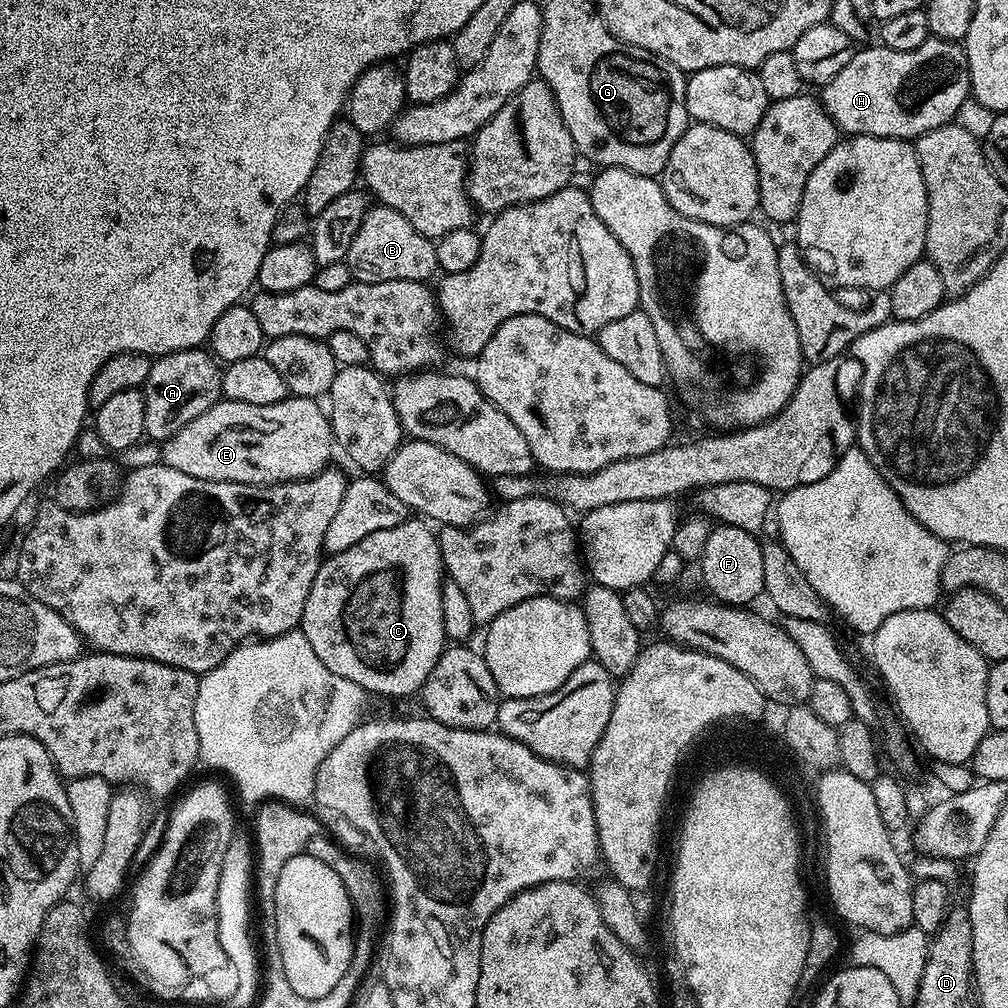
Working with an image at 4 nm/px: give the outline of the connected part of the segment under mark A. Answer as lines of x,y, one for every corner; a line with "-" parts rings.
203,347
178,350
152,360
150,374
142,386
146,402
145,437
149,441
163,442
178,434
186,422
194,422
198,414
214,407
221,399
221,369
217,361

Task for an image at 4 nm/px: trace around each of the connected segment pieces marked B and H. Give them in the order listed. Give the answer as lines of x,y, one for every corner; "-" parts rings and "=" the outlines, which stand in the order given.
383,206
369,207
368,213
362,218
362,226
358,226
358,234
354,234
354,242
350,242
350,250
346,257
349,270
352,271
353,281
361,284
373,284
374,282
394,282
395,280
423,280
431,281
432,275
437,275
436,246
431,240
427,240
398,210
=
930,38
918,50
875,47
853,51
850,62
819,93
826,114
841,133
912,142
961,115
972,87
968,59
957,41

